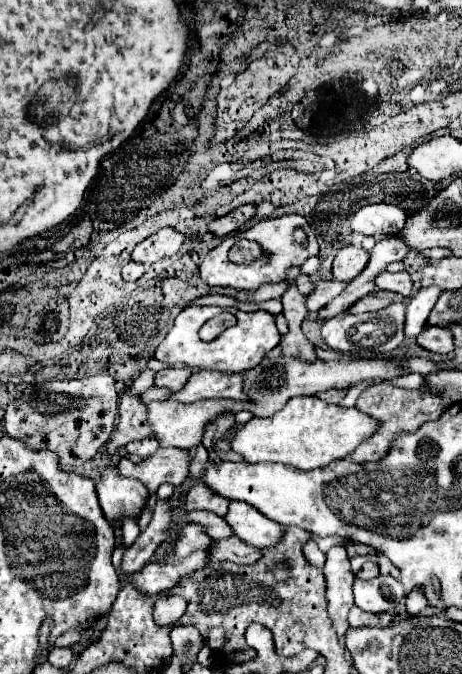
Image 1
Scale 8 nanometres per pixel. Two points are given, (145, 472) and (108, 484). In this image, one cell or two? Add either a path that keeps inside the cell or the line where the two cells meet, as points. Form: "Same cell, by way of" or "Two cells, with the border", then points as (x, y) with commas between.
Two cells, with the border (116, 461), (118, 463), (120, 473), (123, 476), (139, 479), (148, 488), (150, 494)

